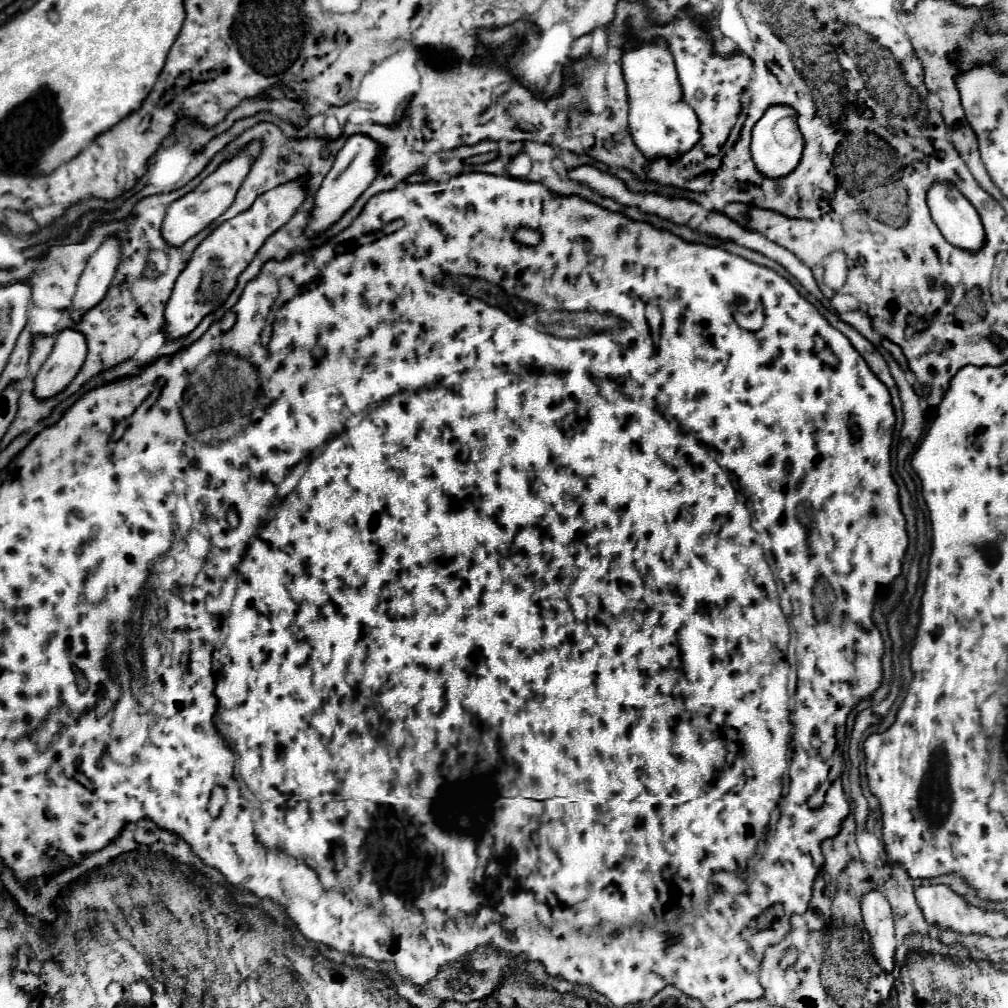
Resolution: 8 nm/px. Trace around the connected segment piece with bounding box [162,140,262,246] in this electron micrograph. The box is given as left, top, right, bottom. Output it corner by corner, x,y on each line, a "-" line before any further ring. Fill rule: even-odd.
250,140
244,148
238,150
238,154
234,154
230,160
224,160
210,176
206,176
192,192
174,200
168,206
168,212
166,212
166,218
162,224
164,240
170,246
182,246
188,238
196,236
200,230
204,230
204,226
208,226
212,220
216,220
220,214
224,214
224,210
228,210
228,206
232,206
232,202
238,194
238,188
246,180
252,164
256,162
256,158
260,154
262,154
262,142

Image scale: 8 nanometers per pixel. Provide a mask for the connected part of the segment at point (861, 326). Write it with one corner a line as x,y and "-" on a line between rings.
846,312
846,314
840,314
840,320
844,320
850,326
854,326
874,346
880,346
882,338
872,330
872,324
870,324
870,318
868,318
866,312

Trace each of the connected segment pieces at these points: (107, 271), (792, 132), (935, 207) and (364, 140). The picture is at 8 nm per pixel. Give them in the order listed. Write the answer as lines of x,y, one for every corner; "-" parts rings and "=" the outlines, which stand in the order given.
108,236
100,244
100,248
90,256
78,280
78,290
72,300
72,308
76,308
74,312
80,312
80,308
92,308
104,298
120,264
120,256
120,238
=
774,104
754,124
754,128
752,128
752,160
764,176
780,178
780,176
790,174
798,166
802,148
804,148
804,138
798,130
796,118
798,118
798,112
792,106
=
934,182
928,188
926,202
930,216
942,236
964,250
980,250
984,244
984,228
970,200
948,182
=
354,134
346,140
344,148
336,156
336,162
334,162
332,170
324,178
320,190
316,192
314,210
310,214
310,224
306,228
308,236
316,236
322,230
326,230
328,226
332,226
356,202
356,198
372,184
372,180
376,178
376,174
380,170
378,158
382,156
382,152
384,152
384,146
380,142
376,142
374,138
370,138
370,136

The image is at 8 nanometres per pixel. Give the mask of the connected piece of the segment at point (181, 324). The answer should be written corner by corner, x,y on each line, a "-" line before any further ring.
300,176
296,180
290,180
260,194
250,206
250,210
244,210
244,214
238,214
236,218
222,222
212,234
208,234
198,244
188,266
178,276
174,292
166,304
166,330
170,338
190,334
206,314
216,310
228,298
228,294
236,286
238,274
250,264
250,260
264,244
264,240
270,234
274,234
280,226
284,226
304,202
306,180
308,176

